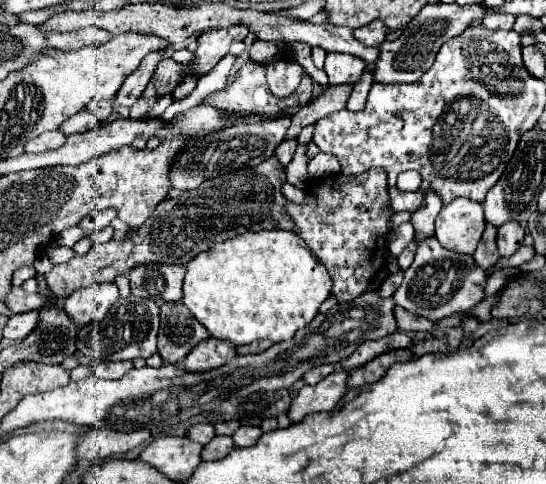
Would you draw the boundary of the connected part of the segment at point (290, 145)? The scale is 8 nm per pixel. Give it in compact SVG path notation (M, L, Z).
M281 142L275 150L275 156L279 158L279 162L283 166L287 166L291 160L293 160L293 154L295 154L295 148L297 148L297 142Z

